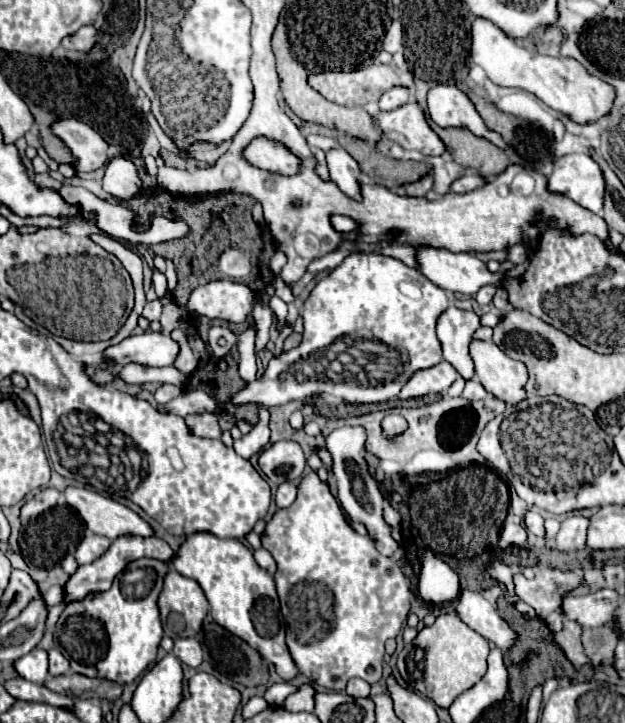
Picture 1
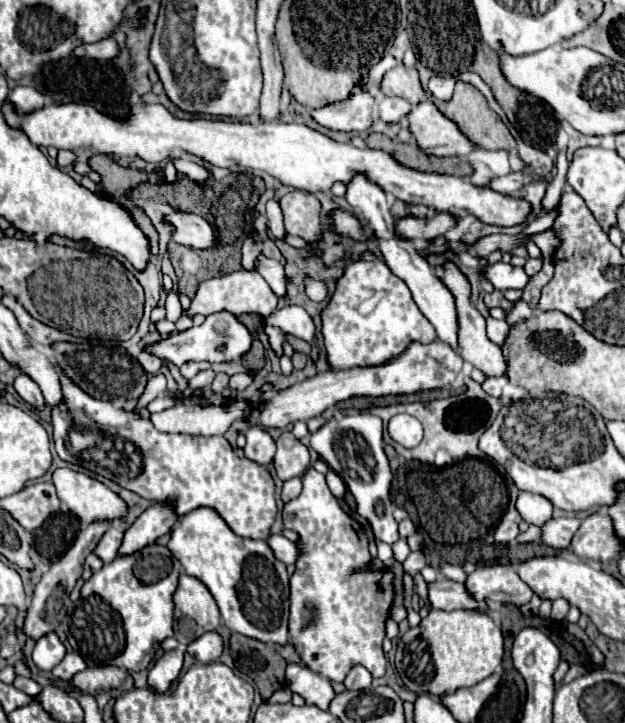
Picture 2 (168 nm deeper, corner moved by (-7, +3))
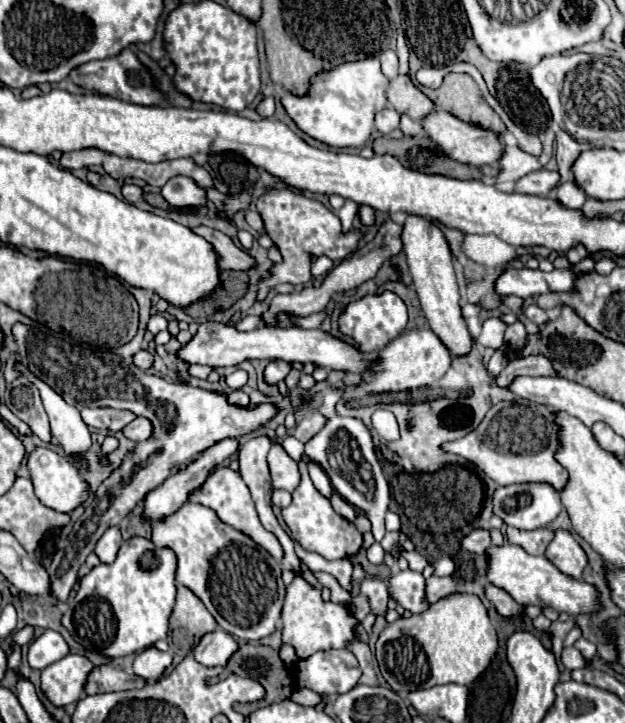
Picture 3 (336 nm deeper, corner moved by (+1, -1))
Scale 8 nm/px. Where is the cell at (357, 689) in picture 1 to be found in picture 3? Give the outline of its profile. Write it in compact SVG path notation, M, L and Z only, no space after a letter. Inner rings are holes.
M350 649L318 651L308 659L298 659L298 685L320 695L346 693L358 685L362 675L358 661Z

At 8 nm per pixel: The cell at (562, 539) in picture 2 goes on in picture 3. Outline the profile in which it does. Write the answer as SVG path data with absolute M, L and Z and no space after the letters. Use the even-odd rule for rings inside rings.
M516 527L506 529L506 539L512 545L524 547L530 555L544 555L546 545L552 541L554 533L548 529L536 529L536 531L520 531Z

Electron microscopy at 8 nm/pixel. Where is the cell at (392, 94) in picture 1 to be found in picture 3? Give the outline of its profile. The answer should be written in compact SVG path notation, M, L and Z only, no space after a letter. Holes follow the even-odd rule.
M386 107L386 109L376 113L376 129L384 135L398 129L398 123L400 123L400 113L394 111L392 107Z

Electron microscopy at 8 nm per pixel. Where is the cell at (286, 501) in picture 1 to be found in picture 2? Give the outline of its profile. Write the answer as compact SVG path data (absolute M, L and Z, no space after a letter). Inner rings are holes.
M298 477L284 481L284 487L282 487L282 501L284 501L284 503L292 501L294 497L300 495L300 491L302 491L302 481L300 481Z

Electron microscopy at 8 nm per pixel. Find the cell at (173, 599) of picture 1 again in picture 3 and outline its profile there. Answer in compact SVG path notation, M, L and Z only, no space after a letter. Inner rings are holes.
M178 585L176 607L170 619L168 643L178 655L190 655L198 641L218 627L202 601L184 585Z

